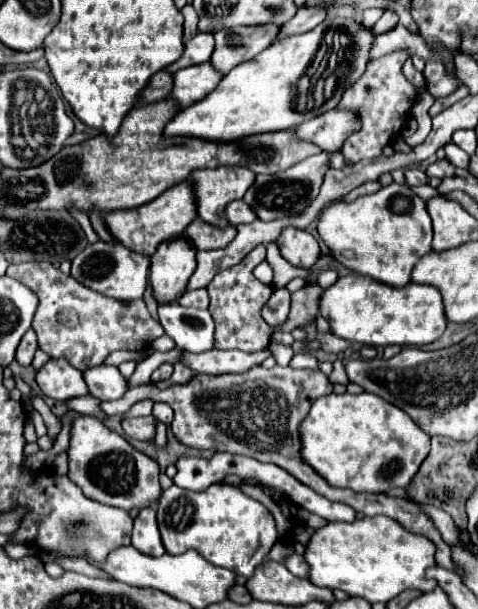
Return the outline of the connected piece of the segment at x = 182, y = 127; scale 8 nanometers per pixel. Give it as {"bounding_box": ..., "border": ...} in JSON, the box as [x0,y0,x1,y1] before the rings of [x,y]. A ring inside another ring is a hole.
{"bounding_box":[165,19,339,141],"border":[[[329,19],[309,33],[291,35],[275,41],[249,63],[237,65],[223,77],[219,87],[199,103],[183,109],[173,121],[167,123],[165,135],[199,137],[211,141],[237,141],[247,135],[283,131],[297,127],[339,103],[337,93],[337,65],[335,71],[309,71],[315,53],[327,33],[327,27],[339,25],[339,19]]]}

